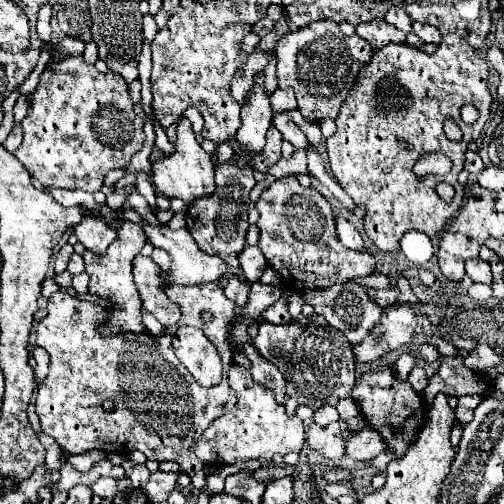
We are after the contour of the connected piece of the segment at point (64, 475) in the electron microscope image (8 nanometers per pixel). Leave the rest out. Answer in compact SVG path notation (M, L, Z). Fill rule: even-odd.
M64 462L64 466L60 468L60 482L58 482L58 488L72 488L78 484L78 472L76 468L72 468L68 462Z

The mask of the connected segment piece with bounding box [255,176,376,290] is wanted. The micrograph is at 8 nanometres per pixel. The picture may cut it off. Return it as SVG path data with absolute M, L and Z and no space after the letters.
M296 176L276 180L255 203L260 212L260 250L268 264L296 290L328 288L358 276L368 276L376 268L376 258L368 252L354 252L340 244L330 204L310 186L302 188Z

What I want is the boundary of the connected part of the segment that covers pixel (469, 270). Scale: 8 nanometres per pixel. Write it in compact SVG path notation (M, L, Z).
M472 258L466 260L466 274L472 278L472 282L482 282L482 284L492 284L492 272L490 272L490 264L480 260L480 258Z

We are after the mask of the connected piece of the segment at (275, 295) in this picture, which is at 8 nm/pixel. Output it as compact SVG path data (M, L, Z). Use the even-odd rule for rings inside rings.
M254 282L252 290L250 290L250 296L248 296L248 304L242 308L242 314L244 316L258 316L268 306L272 306L280 298L280 294L282 294L280 286Z

